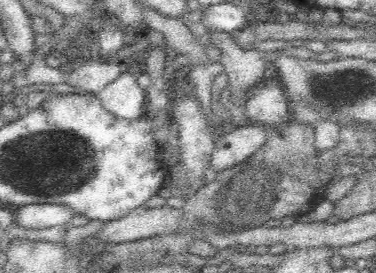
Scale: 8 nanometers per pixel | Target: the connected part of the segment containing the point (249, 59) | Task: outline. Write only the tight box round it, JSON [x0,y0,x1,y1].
[210,29,269,101]

